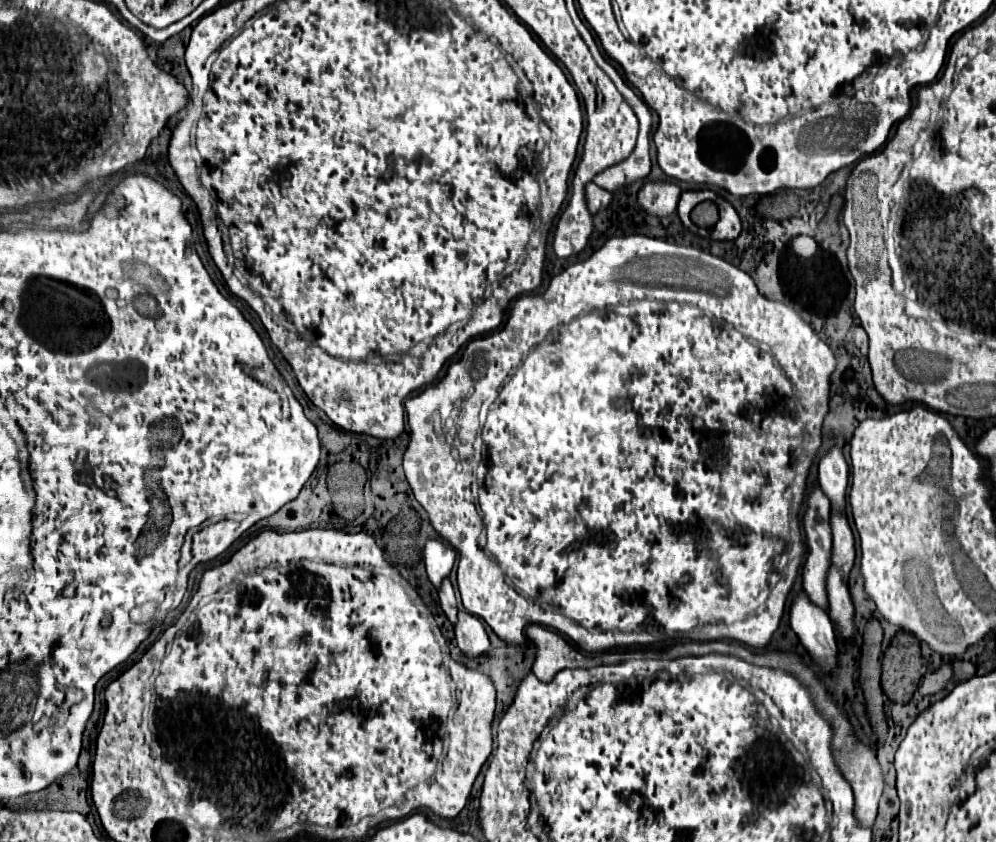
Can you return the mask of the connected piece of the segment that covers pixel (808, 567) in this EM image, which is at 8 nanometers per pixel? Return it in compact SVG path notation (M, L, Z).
M814 489L810 499L808 499L808 509L806 509L806 515L804 515L804 531L806 531L806 545L808 545L806 563L804 563L804 569L802 569L804 591L806 591L808 599L812 599L814 605L828 611L830 605L828 605L826 577L828 577L830 557L832 557L832 529L830 529L830 505L828 505L828 499L822 495L820 489Z

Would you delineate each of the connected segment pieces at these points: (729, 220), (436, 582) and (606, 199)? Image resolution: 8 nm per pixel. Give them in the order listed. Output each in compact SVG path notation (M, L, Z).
M720 201L718 209L720 209L720 219L712 227L710 237L716 239L716 241L732 241L732 239L736 239L740 235L740 231L742 231L738 213L734 211L734 207L728 201Z
M430 539L424 547L424 563L426 563L426 573L430 583L440 589L442 581L450 577L450 571L454 567L456 551L444 545L438 539Z
M588 185L588 209L592 213L598 213L600 209L606 209L612 203L612 193L604 191L598 185Z

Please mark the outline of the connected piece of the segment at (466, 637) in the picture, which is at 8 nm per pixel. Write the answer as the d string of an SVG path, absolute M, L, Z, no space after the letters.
M466 611L458 613L456 643L466 657L482 657L490 651L490 639L484 625L480 621L474 621L474 617Z

